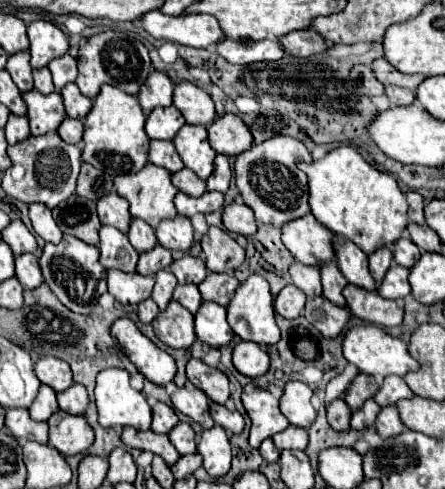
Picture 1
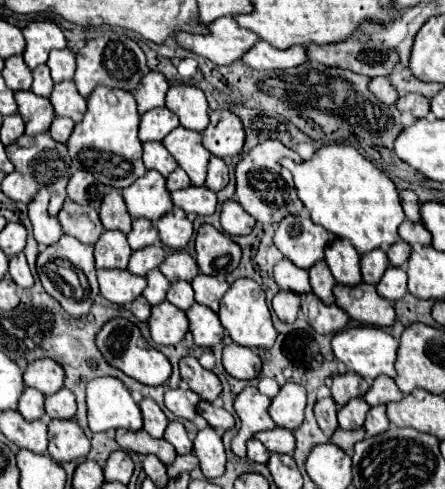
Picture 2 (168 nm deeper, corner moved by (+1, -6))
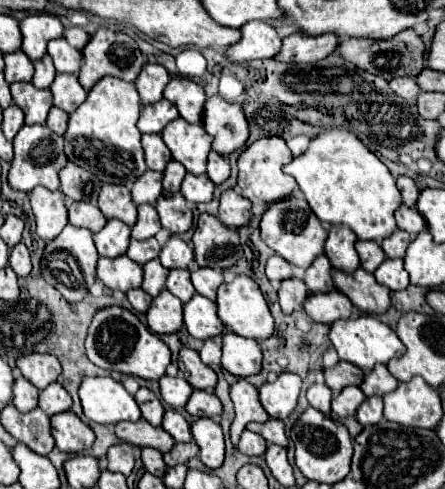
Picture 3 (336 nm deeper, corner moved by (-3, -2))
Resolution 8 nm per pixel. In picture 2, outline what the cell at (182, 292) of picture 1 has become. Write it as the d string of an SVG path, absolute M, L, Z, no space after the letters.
M174 281L168 289L168 297L170 303L174 303L178 309L188 311L188 307L192 307L194 303L194 291L192 285L188 281Z

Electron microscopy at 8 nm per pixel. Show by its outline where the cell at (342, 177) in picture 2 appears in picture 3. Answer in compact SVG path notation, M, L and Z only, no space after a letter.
M324 129L318 133L316 139L312 139L310 147L296 159L292 159L288 165L284 165L284 173L292 175L296 183L300 185L312 213L322 221L330 225L346 225L350 227L358 239L362 241L376 241L382 243L388 235L396 231L394 211L402 205L402 195L396 187L394 177L390 175L388 167L366 149L366 145L352 135L348 129Z

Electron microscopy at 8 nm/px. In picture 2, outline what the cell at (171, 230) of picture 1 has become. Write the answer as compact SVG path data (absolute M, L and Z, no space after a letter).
M174 207L170 213L160 217L158 233L162 243L172 249L184 249L192 237L192 221L180 207Z

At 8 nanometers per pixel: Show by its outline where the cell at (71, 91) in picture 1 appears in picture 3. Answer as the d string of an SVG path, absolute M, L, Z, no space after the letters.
M56 75L52 87L50 87L52 95L54 95L54 105L66 113L76 111L76 107L82 105L82 101L86 99L86 89L78 83L76 75Z

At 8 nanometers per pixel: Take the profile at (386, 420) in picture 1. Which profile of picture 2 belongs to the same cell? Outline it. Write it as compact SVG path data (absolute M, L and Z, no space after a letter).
M376 405L376 407L372 407L372 409L368 411L366 421L364 421L364 429L366 429L368 435L378 435L380 431L388 429L388 425L390 425L390 421L388 421L388 417L386 417L386 407Z

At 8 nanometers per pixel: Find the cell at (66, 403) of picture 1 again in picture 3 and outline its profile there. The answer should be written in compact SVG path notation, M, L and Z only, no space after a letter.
M50 383L44 391L40 391L40 401L38 407L44 409L46 415L56 415L56 413L64 413L70 411L72 407L72 397L68 395L68 391L60 385L60 383Z

